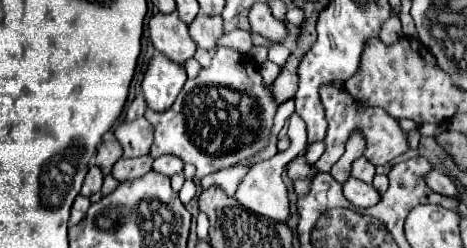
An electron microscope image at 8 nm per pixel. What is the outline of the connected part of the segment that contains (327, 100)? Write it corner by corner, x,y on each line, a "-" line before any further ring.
327,82
319,88
319,96
321,96
321,104
325,108
325,116
329,122
329,130
327,130
327,138
325,138
325,154
319,158
319,162
315,164
319,172
329,172
331,166
343,156
345,152
345,142
349,140
349,136
359,130
365,136
367,148
365,148
365,158
373,164
387,164
393,158
401,156
407,152
407,136
401,130
399,122
395,118
391,118
383,108
369,108
369,106
357,106
353,96
345,90
345,88
337,88
333,82

